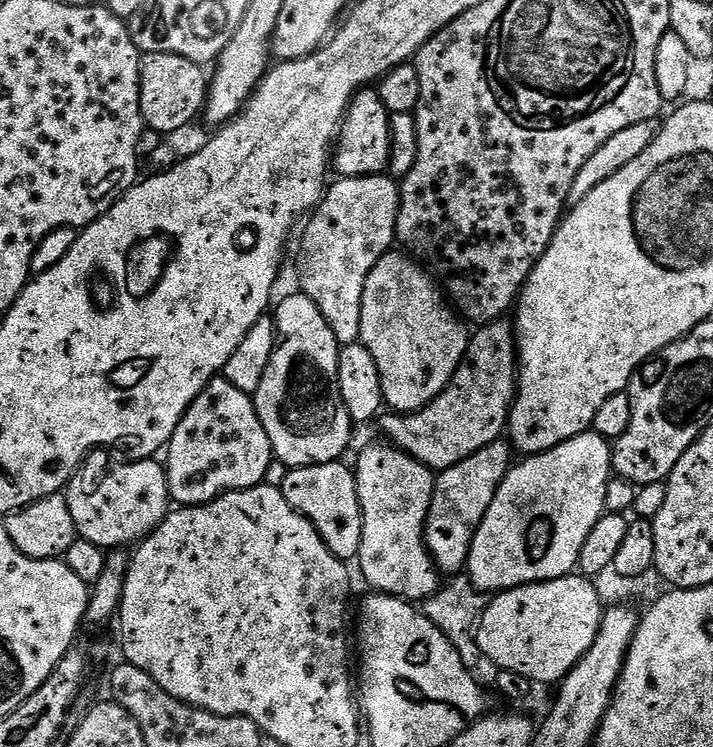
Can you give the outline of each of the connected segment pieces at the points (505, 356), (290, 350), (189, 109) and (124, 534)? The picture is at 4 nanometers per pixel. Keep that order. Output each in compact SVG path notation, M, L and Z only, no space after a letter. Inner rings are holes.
M501 318L493 320L491 324L486 324L477 327L471 333L468 342L468 354L458 366L458 370L452 376L452 381L444 387L444 392L438 394L438 398L434 398L426 405L421 412L414 412L411 414L384 414L379 417L378 425L384 431L383 439L391 444L394 448L401 448L407 456L413 456L418 462L425 464L427 468L433 470L443 470L450 466L458 466L458 462L462 462L466 458L470 458L470 454L478 454L478 450L482 450L486 446L490 446L495 440L501 439L505 435L508 427L508 416L512 412L512 403L516 400L516 377L518 375L518 365L516 362L516 337L514 335L514 328L511 323L507 324L507 319Z
M302 294L288 296L274 308L276 321L276 349L270 358L270 366L266 366L266 374L262 374L262 386L254 394L256 413L262 422L262 430L266 430L266 438L270 438L272 455L284 463L288 469L305 468L315 464L330 464L341 459L340 456L348 448L352 440L354 421L346 410L340 397L338 382L338 358L342 345L334 338L334 330L330 330L330 322L322 318L322 310L310 302Z
M150 52L140 57L140 112L149 129L163 134L180 134L195 116L204 111L208 98L209 77L205 69L190 58L178 54Z
M104 450L89 452L69 480L66 495L79 539L105 550L124 550L129 547L127 544L139 545L168 515L168 473L156 458L115 464L108 454Z

